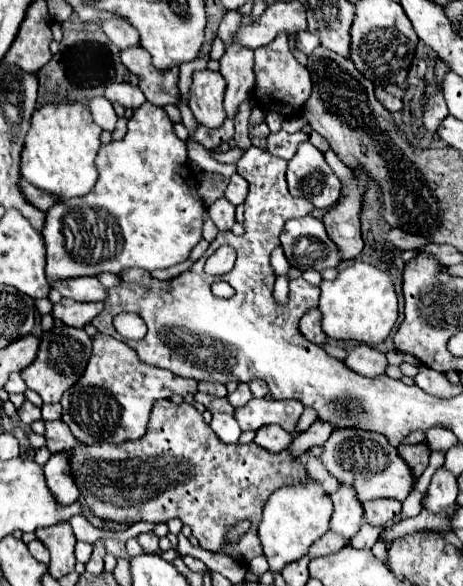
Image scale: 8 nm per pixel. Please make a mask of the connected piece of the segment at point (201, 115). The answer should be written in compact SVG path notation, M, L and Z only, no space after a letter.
M209 69L193 73L189 107L197 123L205 127L219 127L225 121L223 93L225 93L225 81L221 73L215 73Z

